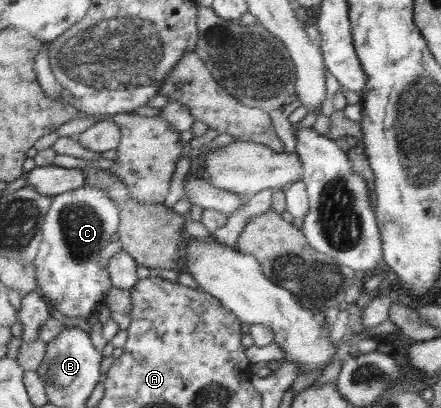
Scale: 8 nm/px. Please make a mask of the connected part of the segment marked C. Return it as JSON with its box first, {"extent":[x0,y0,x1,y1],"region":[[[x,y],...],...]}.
{"extent":[32,186,120,319],"region":[[[84,186],[51,198],[51,206],[44,223],[41,223],[42,241],[32,265],[37,274],[38,292],[64,317],[87,319],[90,314],[98,313],[98,306],[104,304],[103,300],[113,286],[107,267],[99,266],[97,260],[102,250],[111,243],[111,236],[118,233],[118,226],[120,226],[120,213],[116,202],[96,187]]]}

